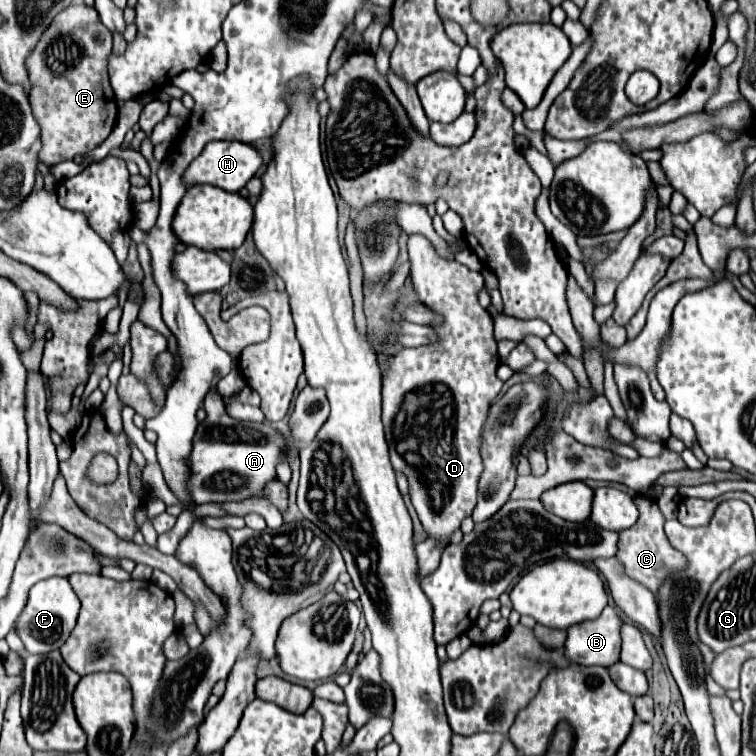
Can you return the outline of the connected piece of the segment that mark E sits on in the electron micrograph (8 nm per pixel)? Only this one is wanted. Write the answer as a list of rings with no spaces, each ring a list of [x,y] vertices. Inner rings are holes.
[[[82,3],[82,5],[70,5],[62,13],[58,13],[52,25],[38,41],[34,53],[30,55],[28,73],[34,85],[30,95],[30,105],[40,125],[40,139],[42,139],[40,161],[46,163],[48,167],[96,149],[112,133],[118,117],[118,103],[114,99],[106,71],[106,57],[110,53],[112,53],[112,33],[104,29],[96,9]]]

